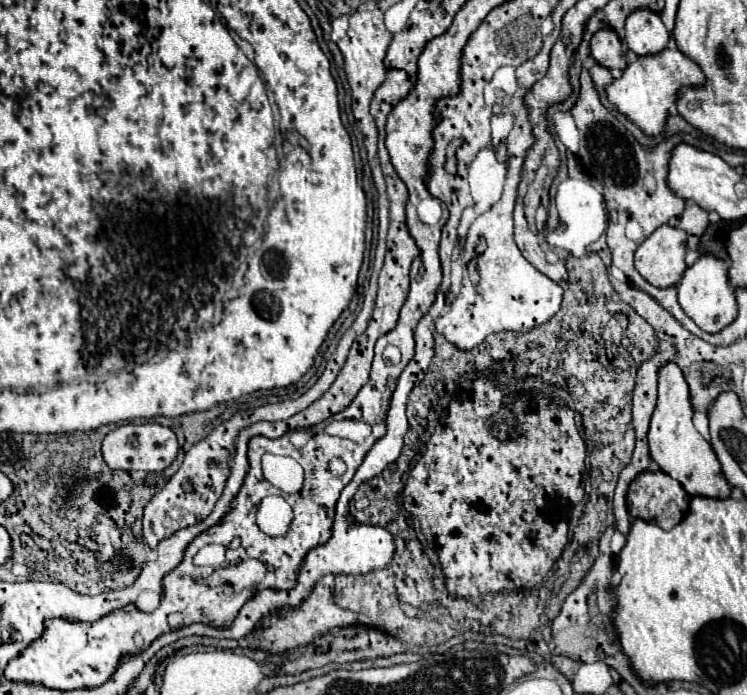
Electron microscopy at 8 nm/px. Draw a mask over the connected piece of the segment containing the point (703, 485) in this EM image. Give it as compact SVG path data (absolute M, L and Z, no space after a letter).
M668 362L658 370L658 406L654 410L648 432L650 456L660 466L660 470L678 480L690 496L730 498L730 484L722 474L722 466L712 446L694 428L692 416L694 410L684 374L674 362Z

